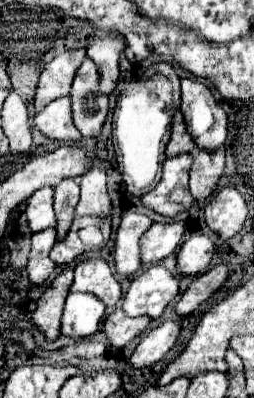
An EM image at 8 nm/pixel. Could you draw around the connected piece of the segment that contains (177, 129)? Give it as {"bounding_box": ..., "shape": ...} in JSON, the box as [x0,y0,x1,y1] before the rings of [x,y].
{"bounding_box":[166,111,196,155],"shape":[[[176,111],[174,119],[172,119],[172,135],[170,141],[166,145],[166,155],[180,155],[180,153],[190,153],[196,147],[196,143],[192,141],[190,133],[186,131],[182,113]]]}

